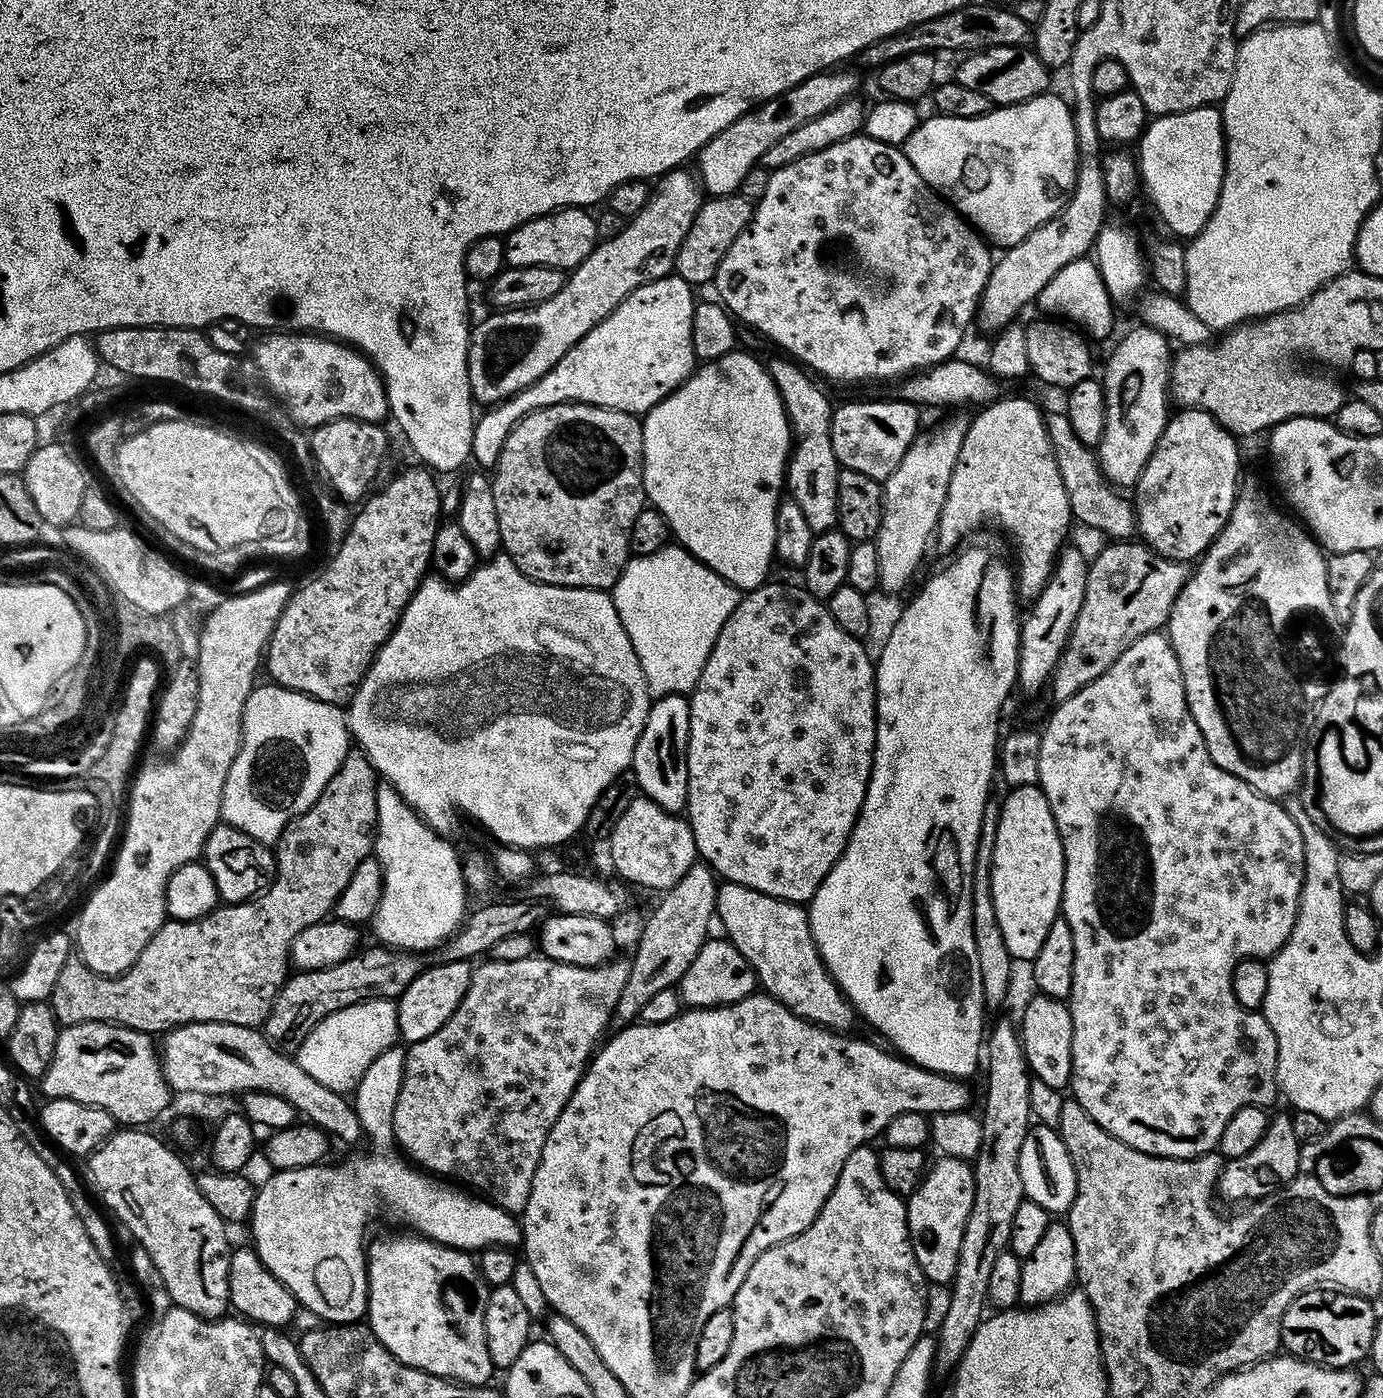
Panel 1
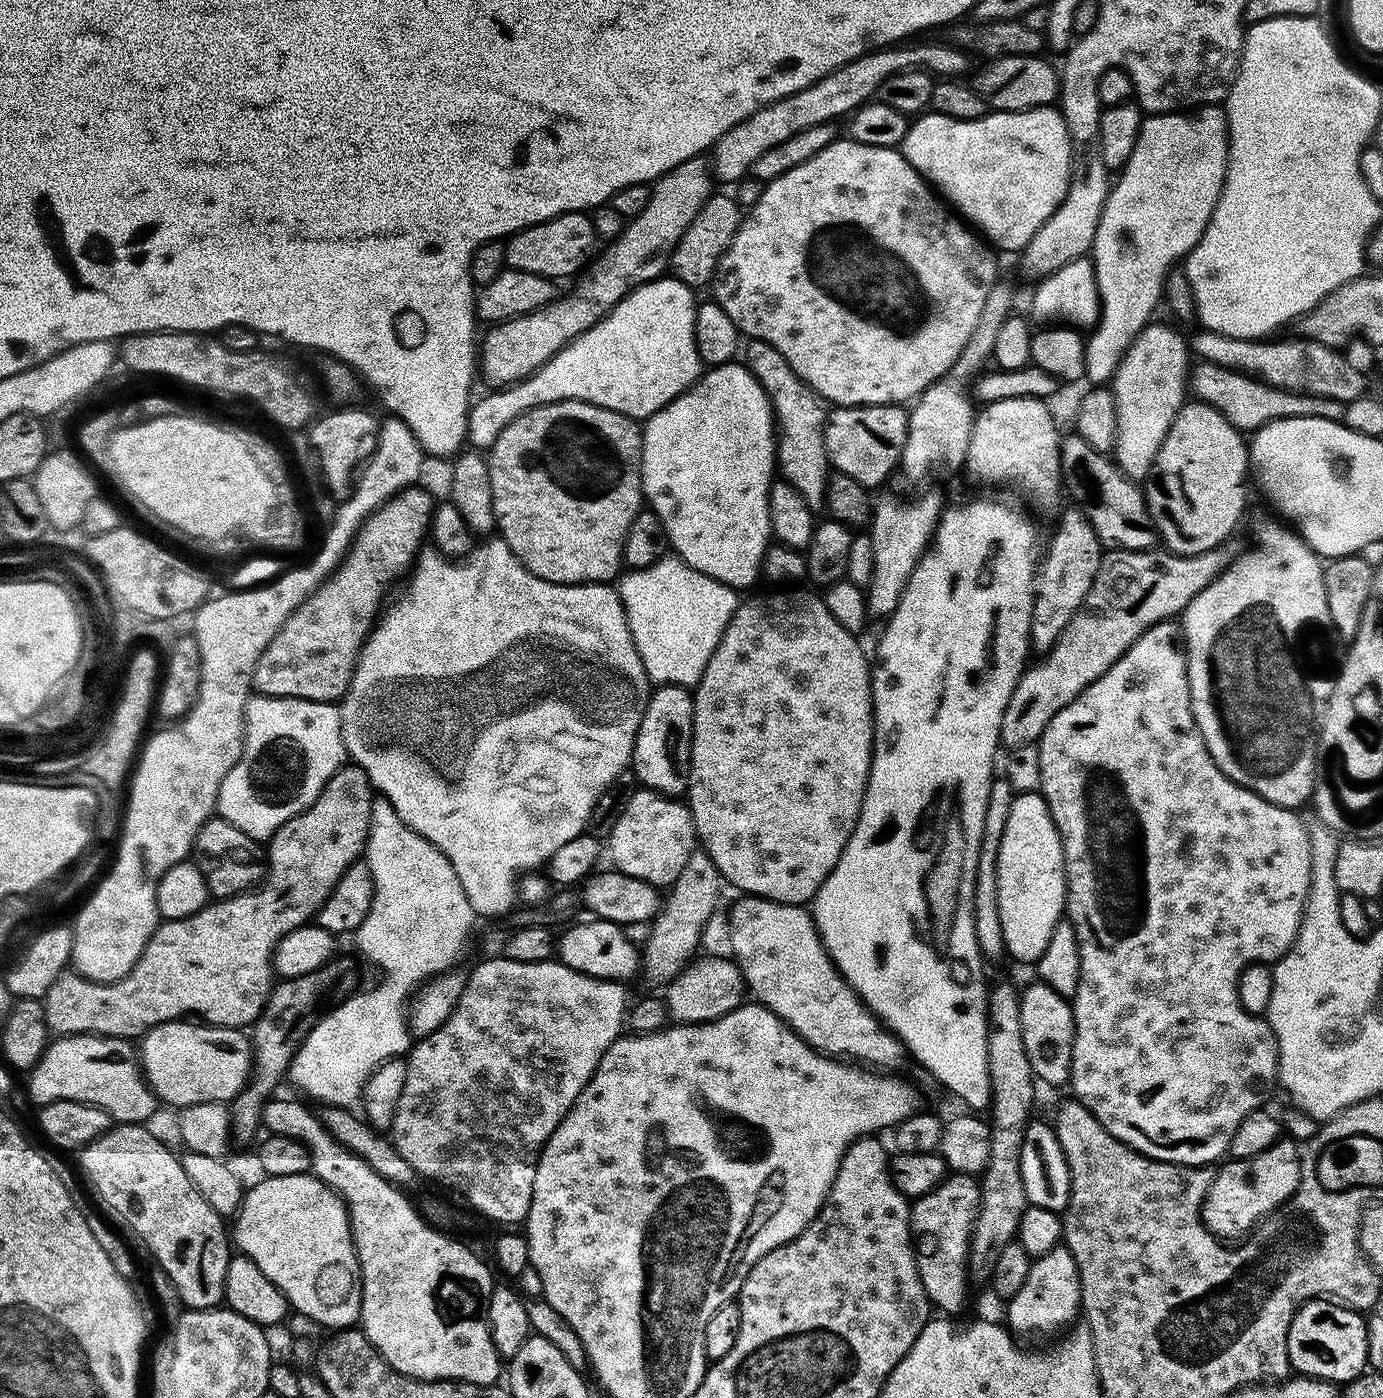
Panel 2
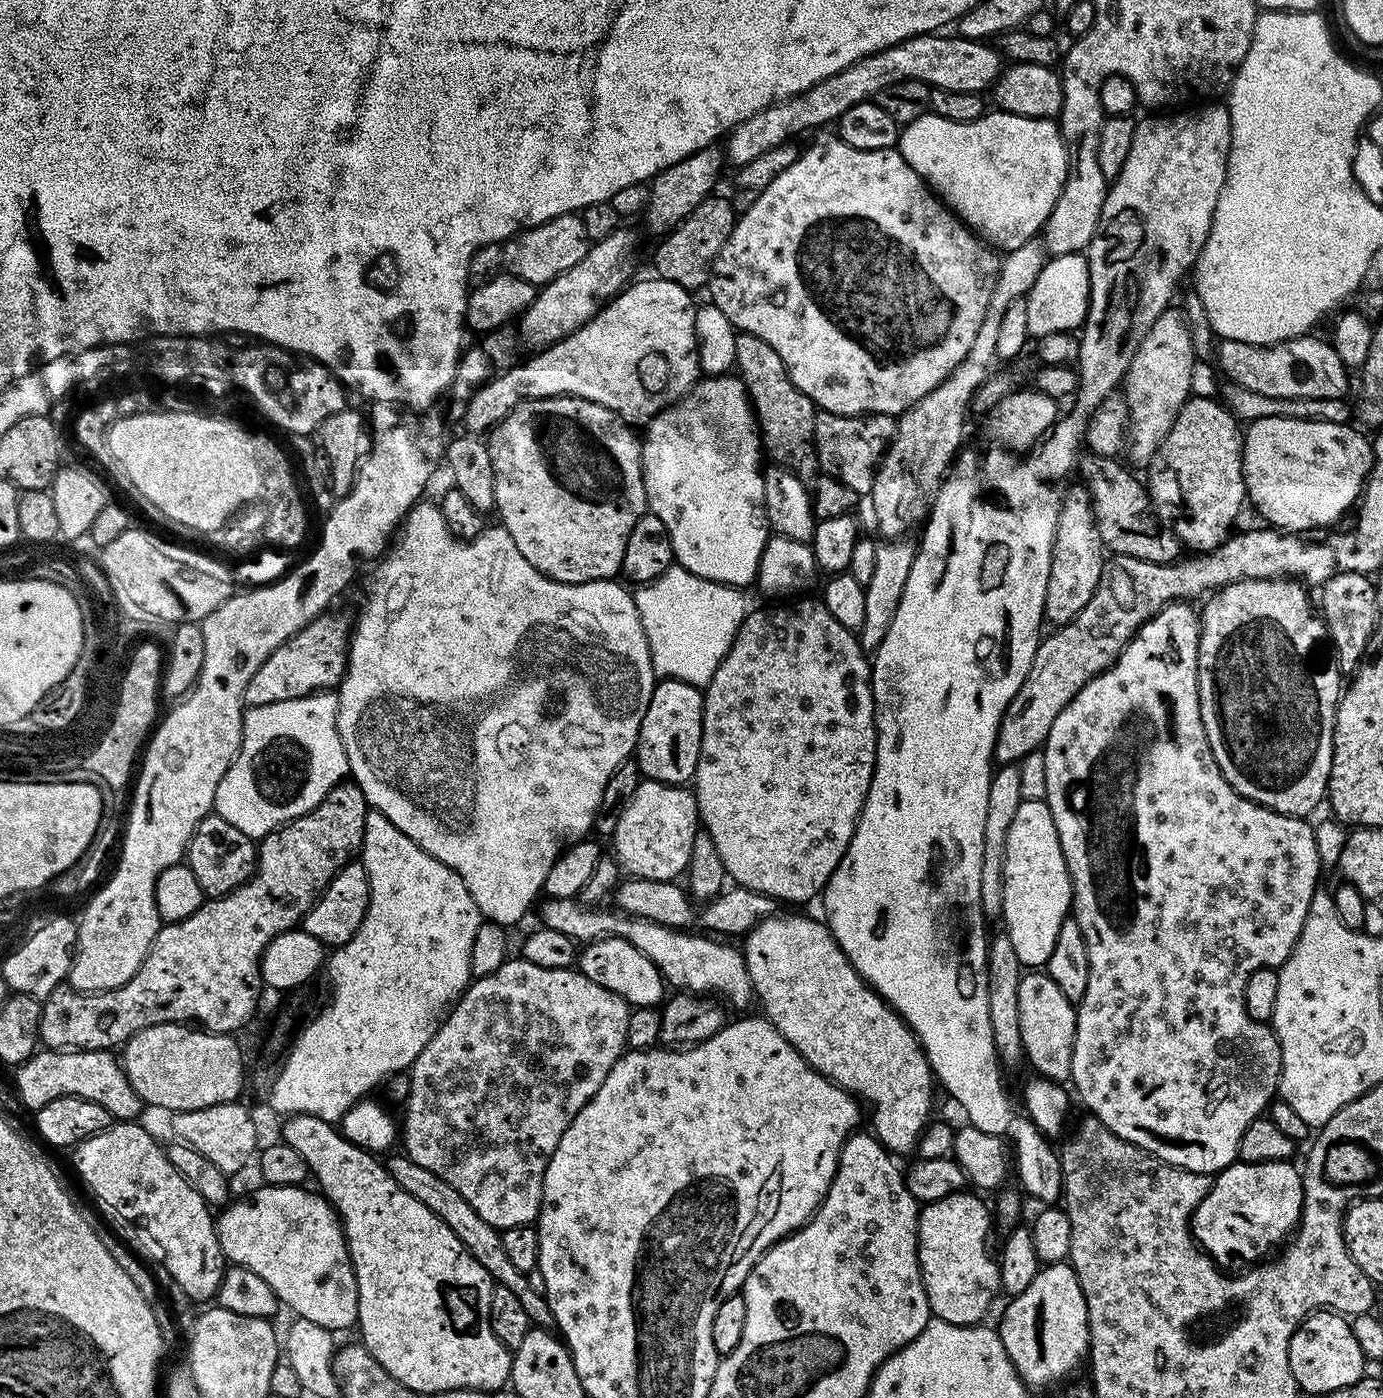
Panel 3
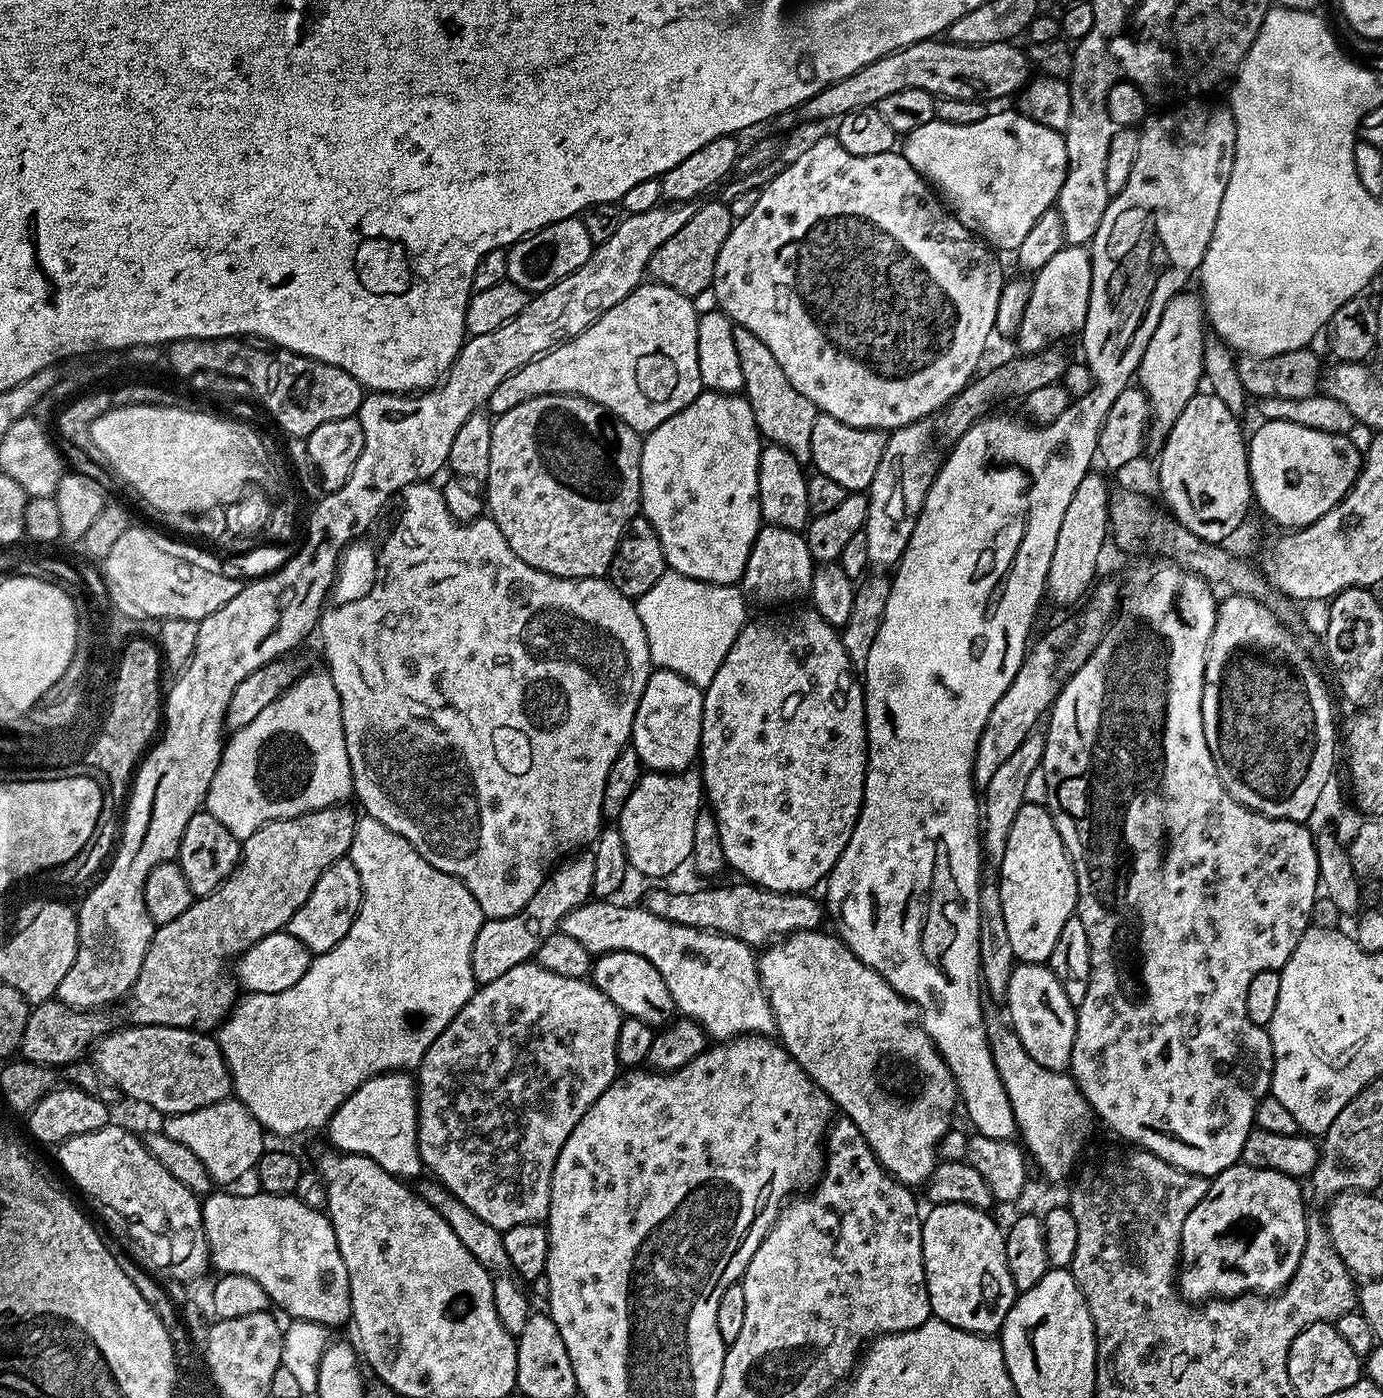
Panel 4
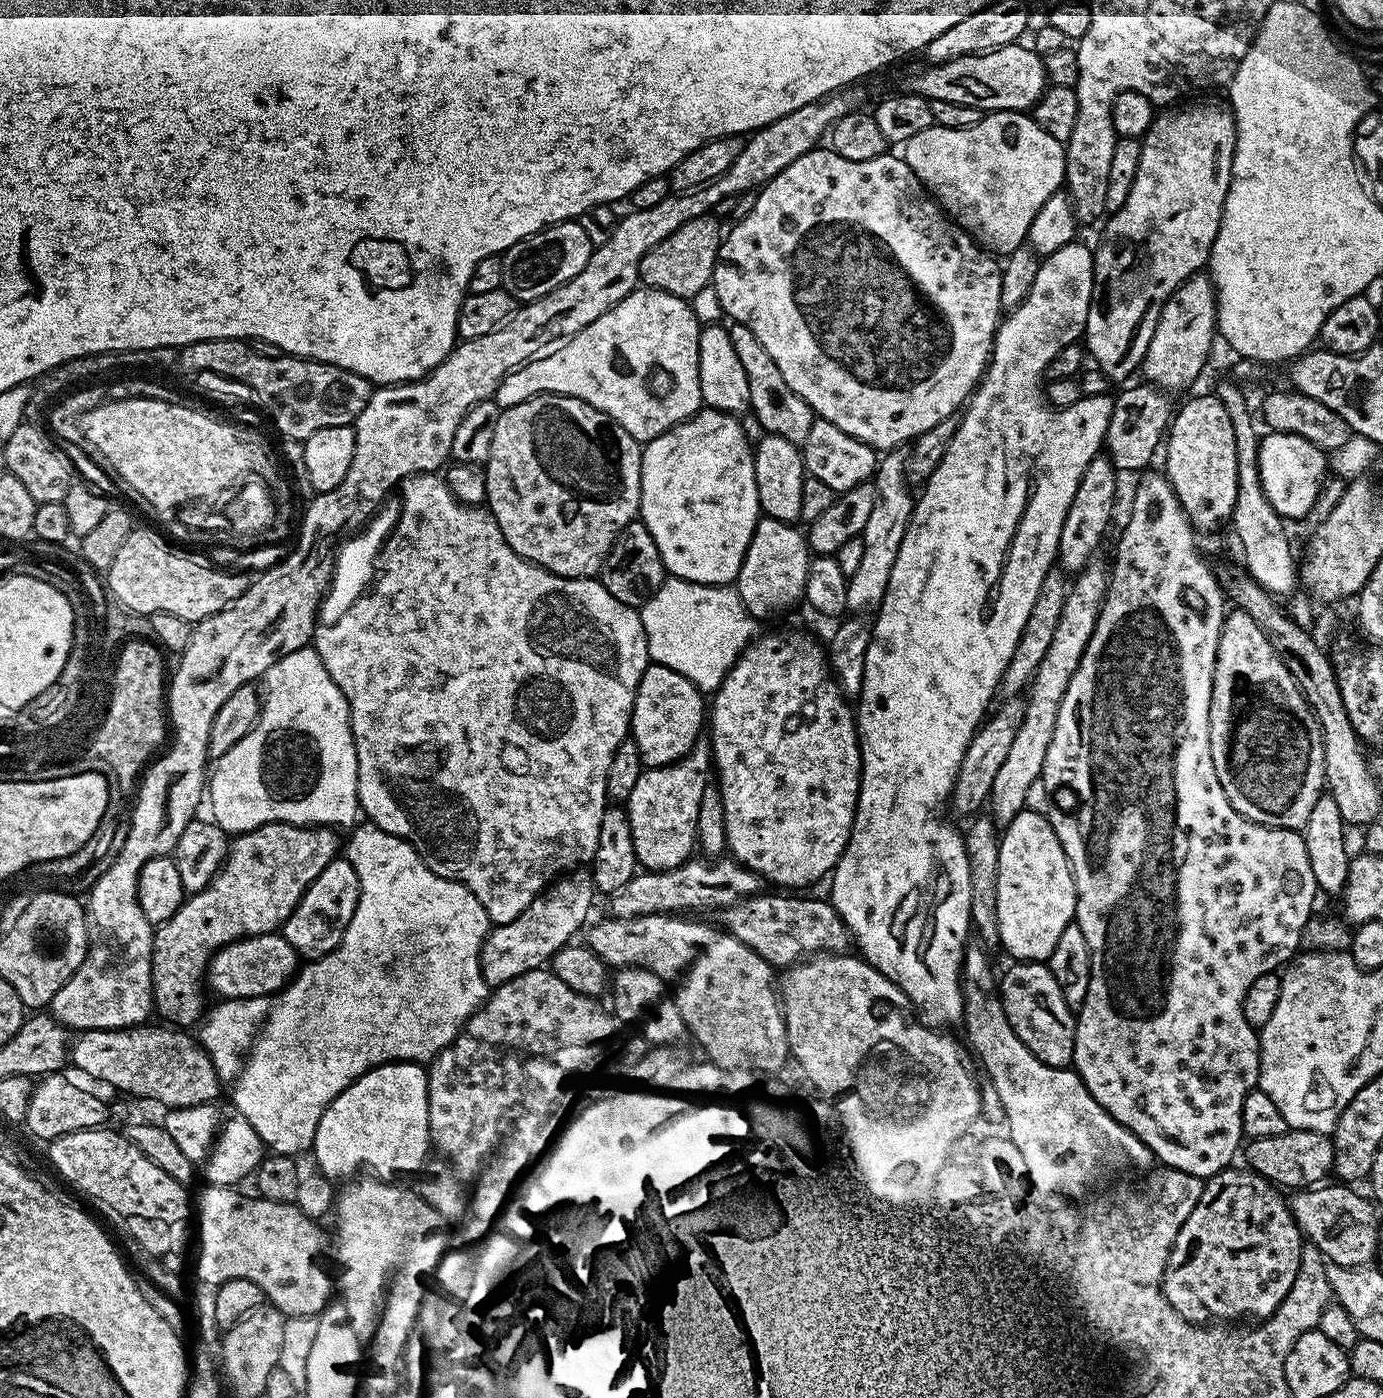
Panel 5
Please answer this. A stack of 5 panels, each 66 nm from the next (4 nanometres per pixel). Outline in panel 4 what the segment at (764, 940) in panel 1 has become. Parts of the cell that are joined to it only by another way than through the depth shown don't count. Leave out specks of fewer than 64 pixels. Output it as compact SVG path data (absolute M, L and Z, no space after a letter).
M813 930L811 932L793 932L791 936L785 936L779 942L773 942L763 949L758 956L758 967L760 969L760 981L764 987L765 994L772 1007L772 1013L776 1019L776 1032L779 1043L793 1056L806 1070L806 1074L816 1083L816 1087L822 1089L827 1096L832 1097L833 1105L840 1108L847 1119L862 1130L862 1138L874 1150L880 1165L902 1184L909 1186L923 1185L928 1177L932 1175L933 1168L938 1163L938 1149L941 1138L953 1127L952 1111L958 1108L958 1093L956 1090L956 1079L950 1074L946 1062L940 1057L940 1052L933 1046L931 1038L926 1034L923 1024L918 1019L918 1012L909 1001L905 1000L887 984L870 966L866 966L848 949L839 935L832 936L825 930Z

